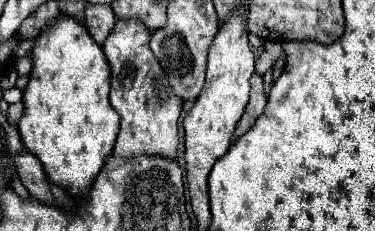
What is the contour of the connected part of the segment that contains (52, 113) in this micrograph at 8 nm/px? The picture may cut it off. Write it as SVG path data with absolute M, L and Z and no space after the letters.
M58 18L50 24L36 40L32 48L34 68L30 72L30 82L24 90L24 114L18 122L18 130L22 134L24 146L40 158L48 180L56 186L66 188L72 196L84 198L88 196L98 172L104 162L112 154L118 130L120 130L120 114L110 106L110 64L102 52L102 48L92 40L84 24L74 18Z

